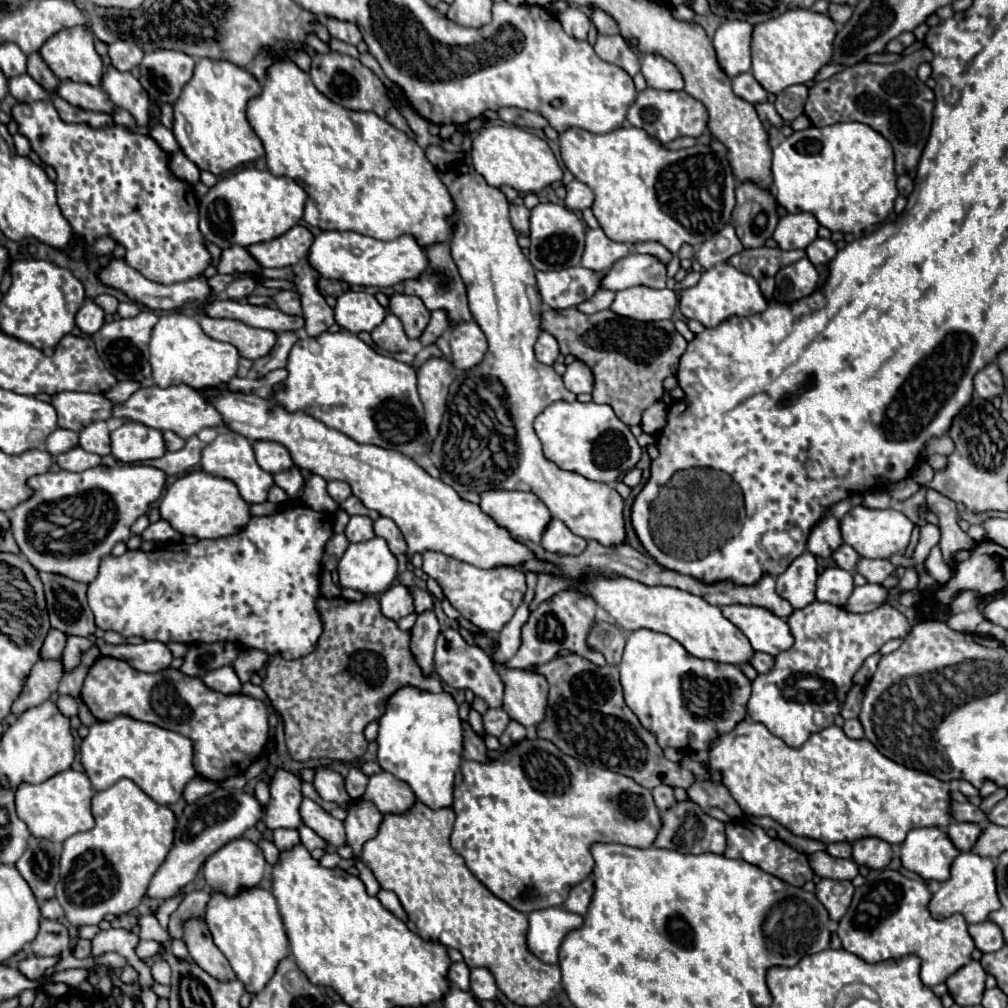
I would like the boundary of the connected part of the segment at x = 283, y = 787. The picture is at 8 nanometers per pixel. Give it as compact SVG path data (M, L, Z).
M279 767L273 773L269 787L271 787L271 801L267 803L265 825L269 829L279 827L299 829L303 823L299 817L299 805L303 801L301 779Z

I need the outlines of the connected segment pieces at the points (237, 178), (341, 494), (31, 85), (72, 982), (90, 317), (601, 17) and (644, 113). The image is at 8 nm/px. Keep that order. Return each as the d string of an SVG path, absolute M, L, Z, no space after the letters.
M239 169L225 175L199 201L199 229L205 239L225 249L233 243L249 247L253 243L271 241L299 223L307 193L289 177L275 177L271 171Z
M329 481L327 483L327 491L333 497L333 501L339 503L339 505L351 495L351 487L345 481Z
M27 73L9 79L9 93L19 101L19 103L35 103L41 99L49 99L51 95L37 85Z
M65 969L65 971L55 971L53 975L49 975L49 981L63 981L69 987L79 987L87 977L85 969Z
M85 299L83 307L77 311L77 327L87 333L87 335L93 335L101 329L103 325L103 309L93 301L93 299Z
M593 11L591 23L597 27L597 33L599 35L615 35L615 33L619 33L617 23L605 11Z
M643 89L639 91L637 99L629 105L627 111L629 125L643 129L647 135L653 135L653 139L661 143L669 143L679 137L701 137L707 131L709 113L705 105L697 99L693 99L689 93L683 91L657 91L657 89Z

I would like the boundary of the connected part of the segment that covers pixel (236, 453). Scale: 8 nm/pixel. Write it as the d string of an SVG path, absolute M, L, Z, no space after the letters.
M221 431L217 435L217 439L209 445L203 447L203 455L201 455L201 467L205 473L223 477L223 479L231 479L237 487L241 497L253 505L253 503L263 503L267 501L267 493L269 487L273 485L273 475L263 471L253 455L253 447L249 443L249 439L245 439L243 435L237 435L235 431Z

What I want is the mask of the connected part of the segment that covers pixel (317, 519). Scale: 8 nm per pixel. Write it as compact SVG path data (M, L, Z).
M293 507L293 509L285 509L273 515L265 515L265 517L253 517L249 521L249 525L239 531L237 535L229 535L229 537L219 537L219 539L201 539L193 545L187 543L177 543L177 545L169 545L165 549L155 549L155 551L127 551L121 557L113 557L107 555L105 559L101 559L101 567L97 577L93 579L93 583L89 583L87 589L87 601L89 607L95 615L95 625L103 631L115 631L123 637L143 637L143 639L157 639L161 643L167 641L179 641L185 645L191 643L217 643L217 641L231 641L237 643L245 649L259 649L265 651L267 655L275 655L279 653L283 659L301 659L305 655L309 655L309 651L315 651L317 647L317 639L321 637L321 615L317 615L317 599L321 597L319 593L319 585L321 585L321 557L323 557L323 549L325 543L331 539L333 535L333 521L331 515L327 513L319 513L313 511L311 507Z

